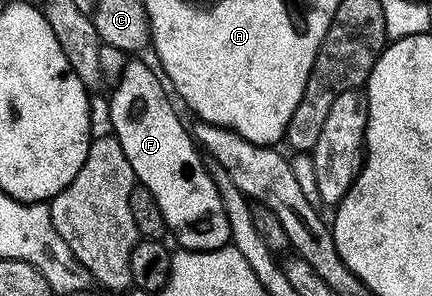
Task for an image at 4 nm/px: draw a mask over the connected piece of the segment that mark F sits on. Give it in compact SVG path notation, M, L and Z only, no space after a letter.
M143 58L126 61L123 76L110 89L113 135L121 142L121 150L125 150L136 181L157 198L157 206L161 206L161 214L165 214L168 233L179 239L178 247L192 252L222 249L230 241L231 227L225 218L225 206L221 206L221 194L217 194L217 186L207 173L204 157L199 157L200 149L188 125L183 125L171 109L172 97L164 81L154 67L151 69L139 59Z

